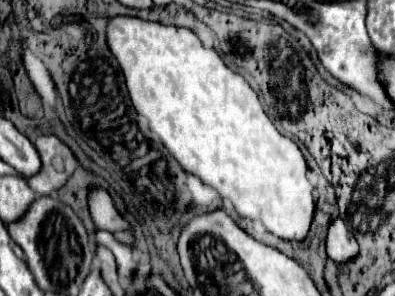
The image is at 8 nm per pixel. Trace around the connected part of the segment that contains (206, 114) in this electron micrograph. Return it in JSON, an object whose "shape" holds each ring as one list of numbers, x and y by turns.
{"shape":[[116,16,114,20,108,20,106,32,108,46,124,72,134,108,150,122,152,132,164,140,164,146,180,166,186,172,200,176,206,186,230,200,242,218,260,220,268,232,282,240,304,242,316,210,316,198,312,194,314,186,306,176,306,158,290,138,276,130,250,84,240,74,226,68,222,58,212,48,204,48,198,36,188,28]]}

